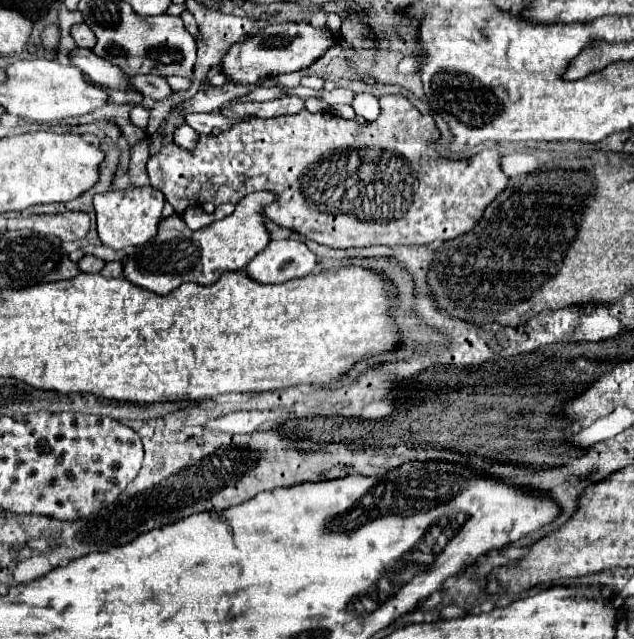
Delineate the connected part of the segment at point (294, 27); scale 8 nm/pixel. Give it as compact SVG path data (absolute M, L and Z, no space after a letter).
M307 21L275 23L275 25L259 29L245 43L235 43L227 51L227 55L223 57L221 65L223 65L223 71L231 79L235 79L243 85L259 83L267 77L277 77L283 73L307 69L311 63L319 61L337 43L339 43L339 37L329 27L317 27L317 25L307 23Z

